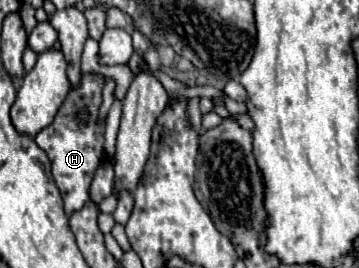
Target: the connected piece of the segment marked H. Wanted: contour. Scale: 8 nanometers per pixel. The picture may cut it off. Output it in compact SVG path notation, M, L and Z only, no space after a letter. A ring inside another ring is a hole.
M82 74L80 84L76 88L70 88L64 104L54 116L54 122L42 128L34 136L36 144L50 158L52 176L56 186L62 192L66 216L80 210L88 202L90 182L94 178L96 168L104 162L104 122L98 122L98 110L102 104L102 88L104 88L104 76ZM80 112L84 112L88 118L80 118Z

